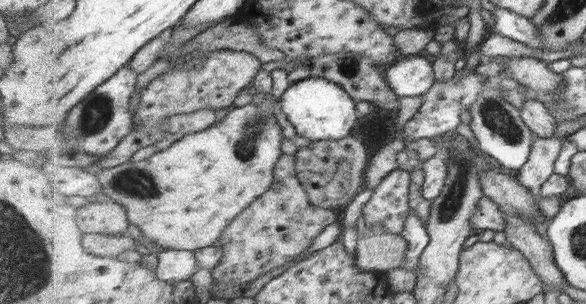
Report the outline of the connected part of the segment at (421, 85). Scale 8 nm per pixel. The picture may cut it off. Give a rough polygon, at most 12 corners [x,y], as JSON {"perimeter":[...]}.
{"perimeter":[[403,56],[386,81],[399,97],[423,98],[436,84],[433,63]]}

